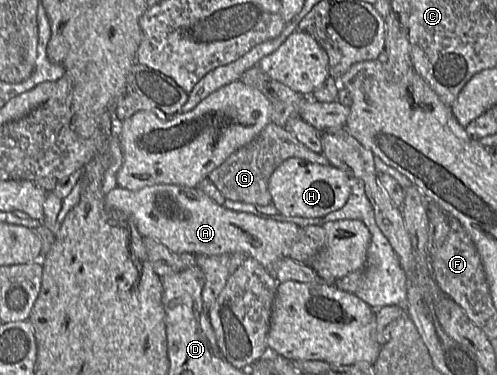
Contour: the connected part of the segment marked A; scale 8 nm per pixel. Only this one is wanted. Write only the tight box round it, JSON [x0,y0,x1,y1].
[105,184,300,272]

